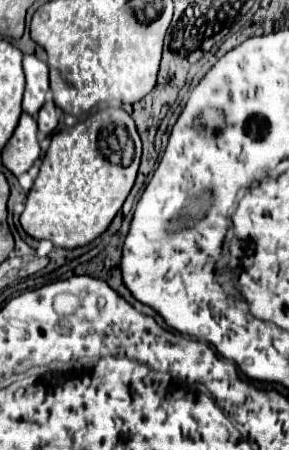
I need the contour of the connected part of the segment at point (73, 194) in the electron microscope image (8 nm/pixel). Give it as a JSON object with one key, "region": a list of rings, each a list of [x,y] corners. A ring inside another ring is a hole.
{"region":[[[107,107],[91,113],[89,119],[79,121],[73,127],[65,127],[57,131],[51,137],[51,145],[43,157],[39,175],[29,191],[25,209],[19,217],[23,231],[33,239],[49,239],[63,249],[75,249],[91,243],[109,227],[113,217],[121,211],[135,183],[139,159],[141,159],[141,139],[135,131],[135,123],[131,115],[125,113],[123,109]]]}

